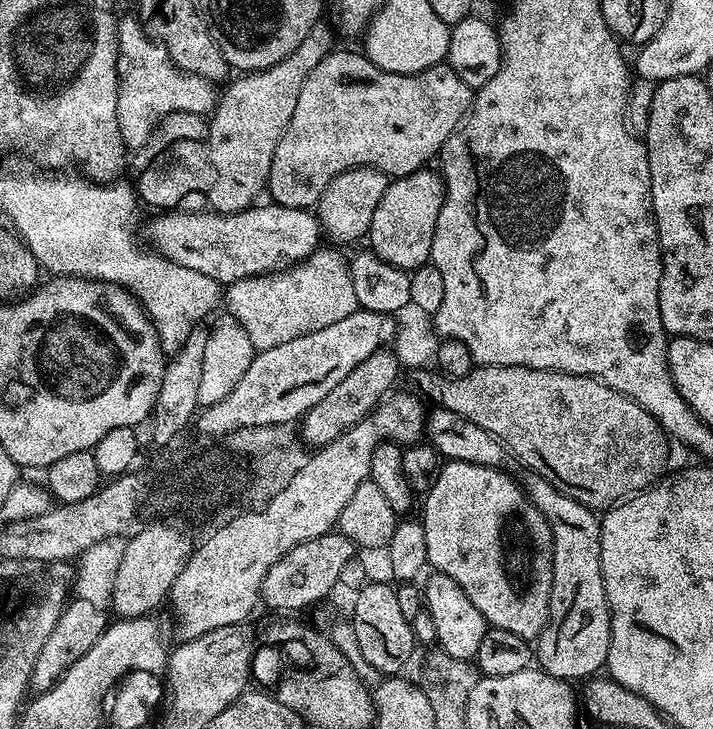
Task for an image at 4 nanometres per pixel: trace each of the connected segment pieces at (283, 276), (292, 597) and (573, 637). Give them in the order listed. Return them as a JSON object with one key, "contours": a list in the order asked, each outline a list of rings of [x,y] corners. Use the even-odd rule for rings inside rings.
{"contours":[[[[320,250],[311,258],[266,276],[251,276],[227,285],[222,292],[222,300],[228,303],[227,315],[232,316],[246,330],[256,352],[270,350],[270,346],[282,346],[282,342],[290,342],[290,338],[298,338],[307,332],[322,330],[322,326],[330,326],[330,322],[338,322],[358,310],[354,282],[349,257],[340,252],[324,252]]],[[[338,530],[327,532],[317,540],[302,542],[302,546],[294,546],[281,560],[270,568],[270,574],[266,574],[264,579],[264,591],[262,593],[263,607],[277,608],[280,612],[296,612],[299,608],[308,608],[311,604],[316,604],[319,600],[324,600],[335,589],[340,582],[342,569],[346,567],[346,562],[350,562],[357,555],[358,549],[354,541],[346,538]]],[[[529,475],[526,491],[529,498],[538,506],[538,510],[548,520],[552,531],[552,557],[554,558],[554,578],[550,590],[550,614],[546,626],[540,631],[538,643],[534,648],[534,656],[539,667],[546,674],[559,680],[569,682],[587,681],[595,677],[596,672],[608,663],[610,638],[612,637],[612,616],[608,613],[608,599],[602,582],[602,566],[600,565],[600,520],[593,509],[582,502],[562,494],[546,478]]]]}

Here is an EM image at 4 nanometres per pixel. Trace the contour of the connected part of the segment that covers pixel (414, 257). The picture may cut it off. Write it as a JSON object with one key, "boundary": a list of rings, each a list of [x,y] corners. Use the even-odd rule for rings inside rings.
{"boundary":[[[421,170],[409,176],[395,177],[389,183],[382,202],[370,218],[366,237],[371,251],[390,266],[411,270],[421,268],[432,259],[434,226],[438,226],[438,214],[444,201],[444,182],[439,171]]]}

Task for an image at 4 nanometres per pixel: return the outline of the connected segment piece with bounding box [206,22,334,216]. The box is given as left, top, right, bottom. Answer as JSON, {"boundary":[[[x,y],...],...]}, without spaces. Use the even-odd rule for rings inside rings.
{"boundary":[[[321,22],[314,25],[310,34],[306,34],[306,38],[302,38],[298,50],[294,50],[294,54],[282,58],[282,62],[269,68],[263,68],[261,72],[237,75],[237,80],[233,79],[227,85],[229,88],[222,92],[222,97],[219,99],[214,113],[207,121],[206,141],[212,145],[213,164],[220,173],[215,188],[212,188],[208,198],[208,208],[211,211],[233,216],[236,212],[244,212],[253,207],[261,199],[259,196],[265,195],[270,178],[270,162],[274,162],[274,150],[278,150],[278,142],[290,126],[290,118],[294,118],[294,106],[298,106],[298,93],[302,91],[302,86],[306,83],[310,70],[314,70],[314,66],[318,66],[318,62],[322,62],[322,58],[326,58],[328,53],[333,51],[332,34],[326,24]]]}

